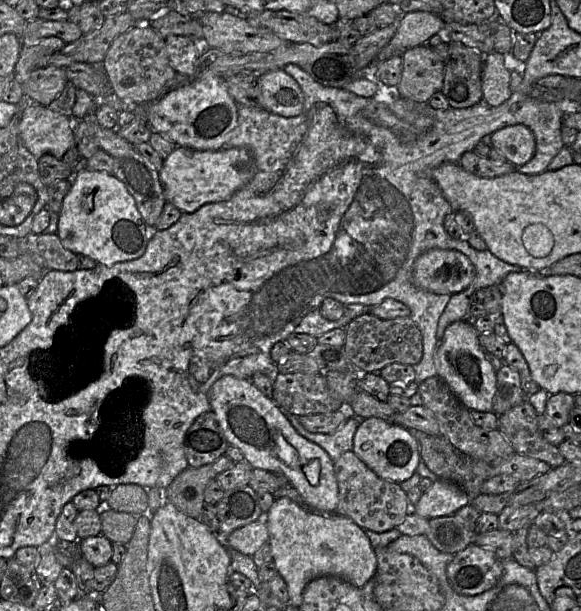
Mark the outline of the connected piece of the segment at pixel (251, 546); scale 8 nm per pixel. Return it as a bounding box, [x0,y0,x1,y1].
[225,519,269,557]

